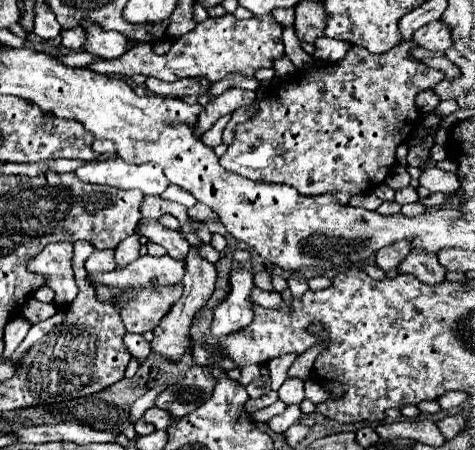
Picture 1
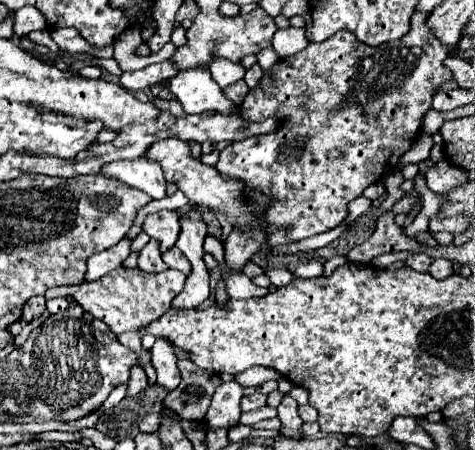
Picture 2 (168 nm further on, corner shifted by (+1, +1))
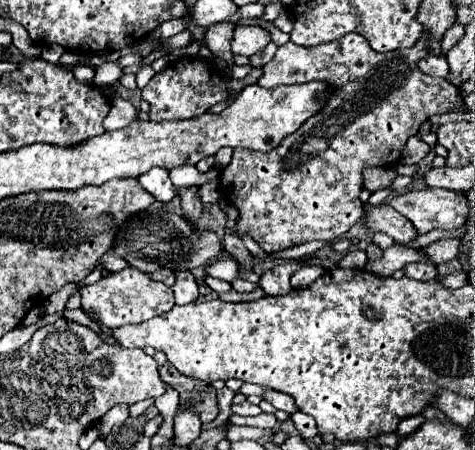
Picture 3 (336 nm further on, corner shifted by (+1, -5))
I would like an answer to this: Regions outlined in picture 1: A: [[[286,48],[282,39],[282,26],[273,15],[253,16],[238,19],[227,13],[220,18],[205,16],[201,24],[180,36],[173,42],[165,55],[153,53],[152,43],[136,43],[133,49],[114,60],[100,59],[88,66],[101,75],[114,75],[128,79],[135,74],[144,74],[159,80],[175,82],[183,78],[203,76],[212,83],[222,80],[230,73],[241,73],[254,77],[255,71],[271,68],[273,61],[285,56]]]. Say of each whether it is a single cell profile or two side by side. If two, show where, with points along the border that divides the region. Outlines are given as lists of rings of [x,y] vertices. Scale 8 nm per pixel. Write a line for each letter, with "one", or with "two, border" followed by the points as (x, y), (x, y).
A: one

